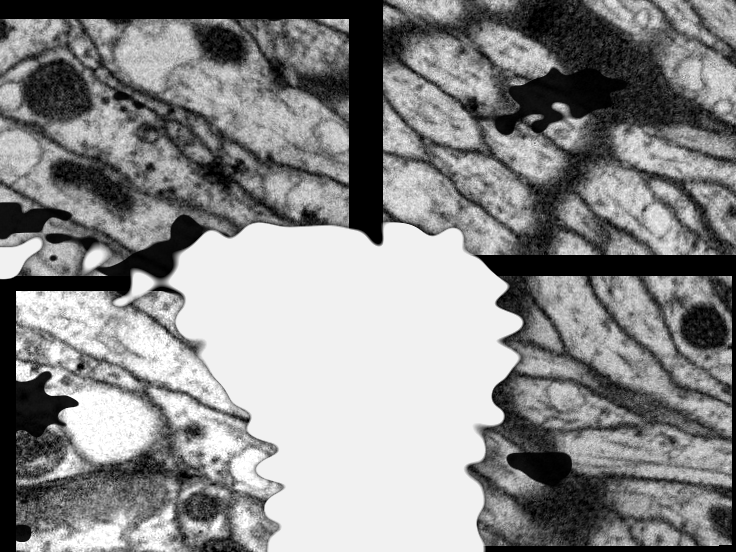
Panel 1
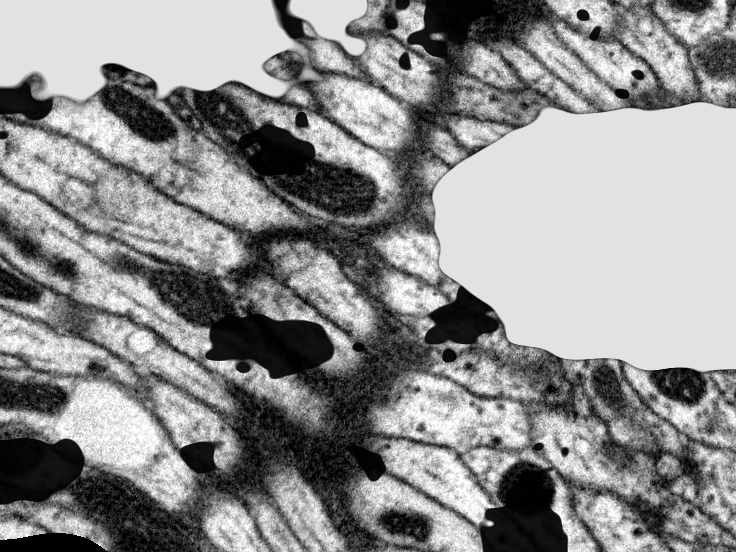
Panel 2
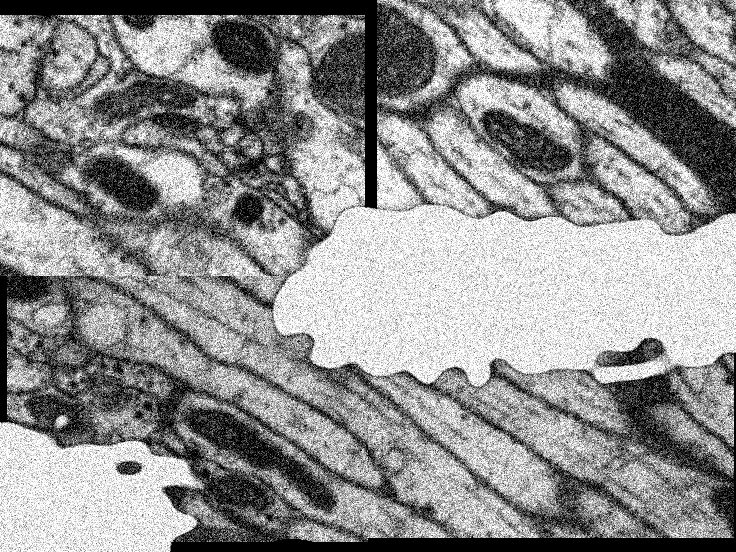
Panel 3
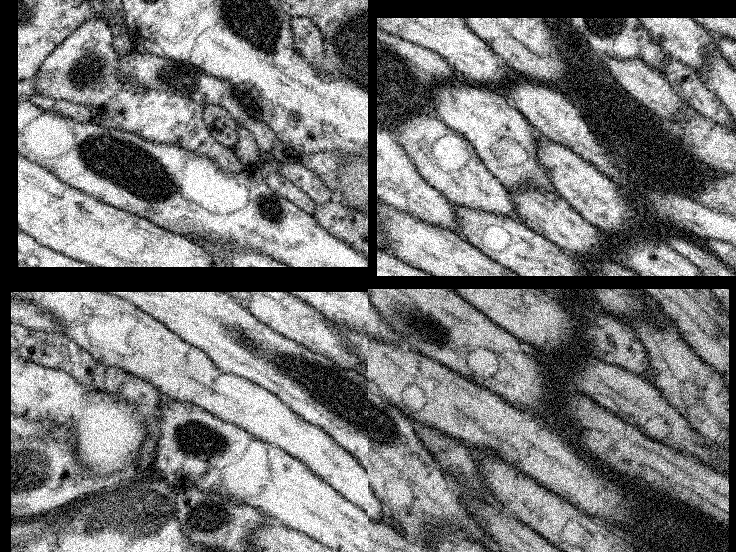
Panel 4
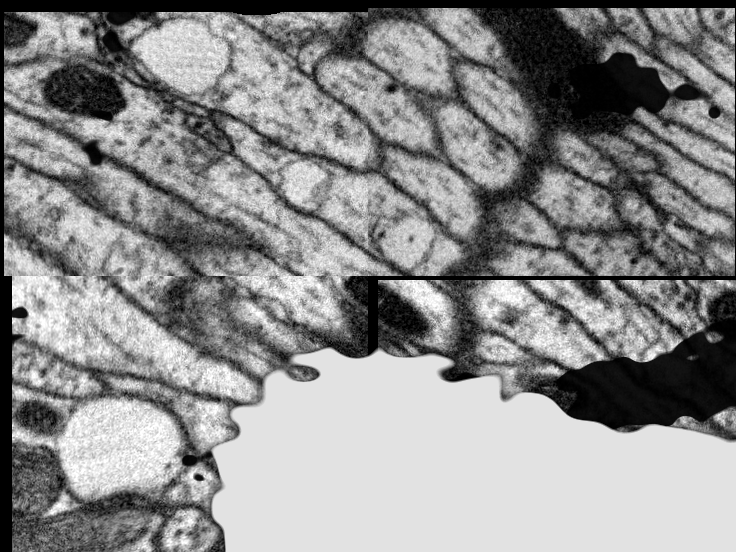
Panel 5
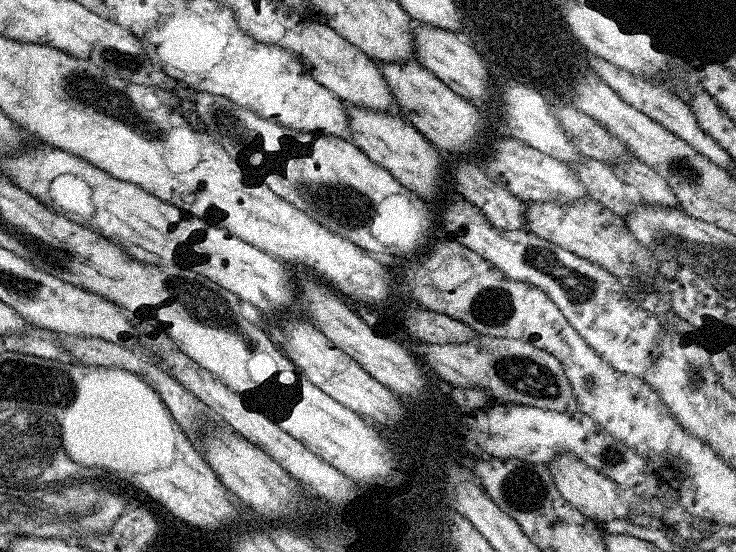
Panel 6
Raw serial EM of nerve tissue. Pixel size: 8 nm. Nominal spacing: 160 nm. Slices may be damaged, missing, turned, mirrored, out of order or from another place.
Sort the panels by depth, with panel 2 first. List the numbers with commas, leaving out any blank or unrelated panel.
2, 6, 5, 1, 4, 3

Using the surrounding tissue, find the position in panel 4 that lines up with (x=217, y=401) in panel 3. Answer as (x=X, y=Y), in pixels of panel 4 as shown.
(x=223, y=423)

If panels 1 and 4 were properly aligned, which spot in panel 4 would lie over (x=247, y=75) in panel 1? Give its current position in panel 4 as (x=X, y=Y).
(x=276, y=42)

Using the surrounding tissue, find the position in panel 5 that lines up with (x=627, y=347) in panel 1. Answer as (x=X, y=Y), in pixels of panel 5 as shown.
(x=655, y=339)

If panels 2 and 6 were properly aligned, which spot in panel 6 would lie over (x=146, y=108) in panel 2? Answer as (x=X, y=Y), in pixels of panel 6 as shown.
(x=148, y=113)

